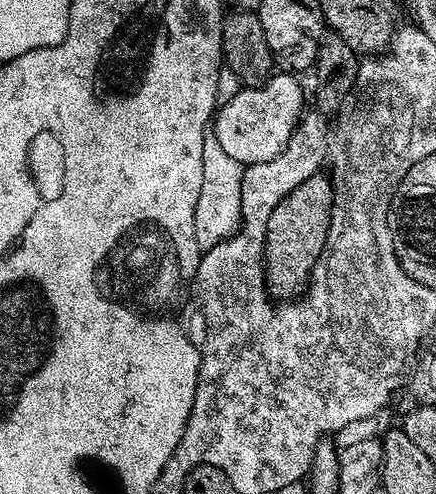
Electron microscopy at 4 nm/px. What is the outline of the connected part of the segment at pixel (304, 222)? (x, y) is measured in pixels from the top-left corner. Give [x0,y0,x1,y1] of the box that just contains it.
[262,173,334,311]

